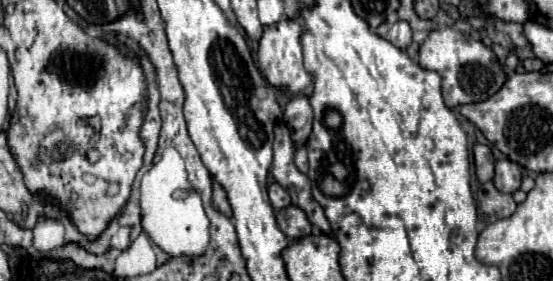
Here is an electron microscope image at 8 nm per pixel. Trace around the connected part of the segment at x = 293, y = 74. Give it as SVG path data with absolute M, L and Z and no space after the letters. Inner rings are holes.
M284 17L280 19L280 23L264 27L264 35L258 41L258 67L262 75L268 79L272 87L284 87L292 95L302 93L312 85L312 75L302 65L302 45L300 45L302 33L304 29L300 23Z

